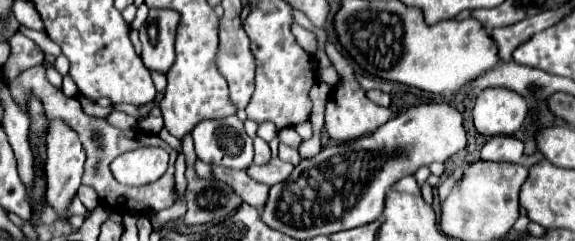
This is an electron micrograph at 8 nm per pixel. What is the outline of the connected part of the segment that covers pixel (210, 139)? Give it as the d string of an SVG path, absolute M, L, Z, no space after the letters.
M238 116L198 122L194 128L194 146L198 158L206 164L246 170L254 158L252 138Z

